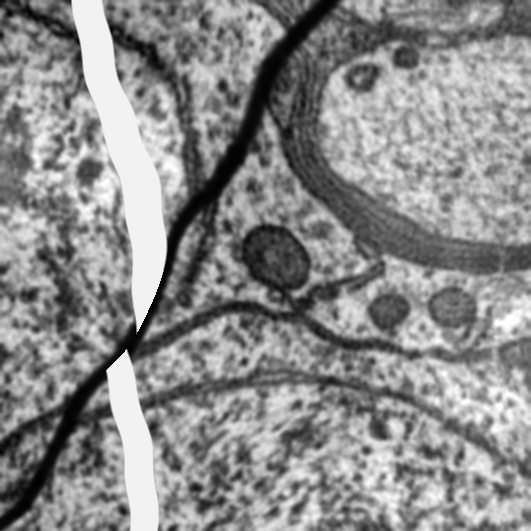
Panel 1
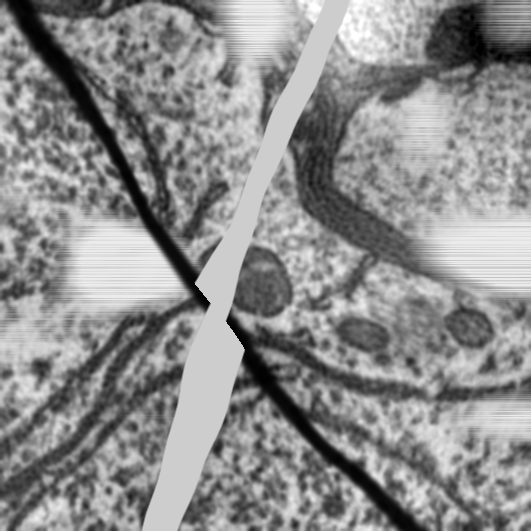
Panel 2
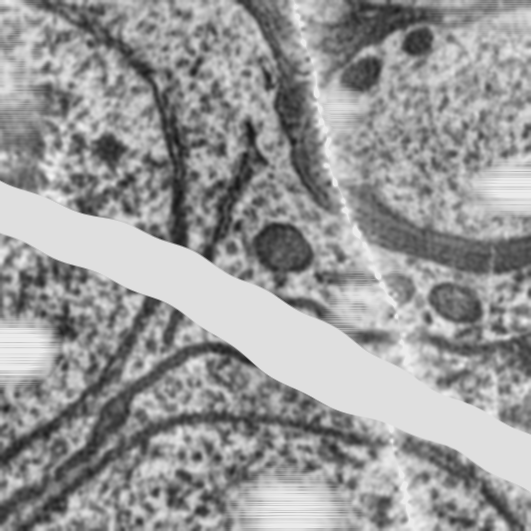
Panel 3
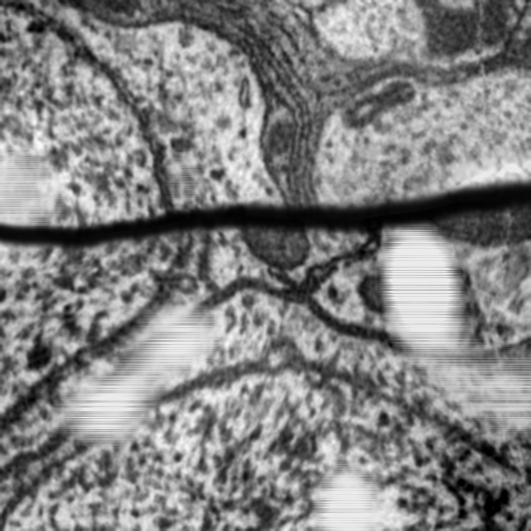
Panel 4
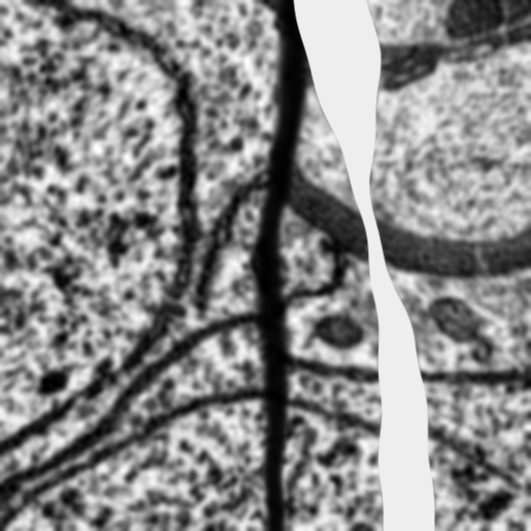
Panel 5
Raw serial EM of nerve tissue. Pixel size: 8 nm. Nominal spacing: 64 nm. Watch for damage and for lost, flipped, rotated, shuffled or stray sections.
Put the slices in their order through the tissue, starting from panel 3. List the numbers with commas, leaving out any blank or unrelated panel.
3, 1, 4, 5, 2

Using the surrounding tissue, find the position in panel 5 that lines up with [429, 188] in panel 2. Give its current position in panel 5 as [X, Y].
[413, 168]

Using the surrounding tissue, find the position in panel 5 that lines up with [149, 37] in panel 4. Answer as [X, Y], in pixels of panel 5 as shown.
[192, 5]

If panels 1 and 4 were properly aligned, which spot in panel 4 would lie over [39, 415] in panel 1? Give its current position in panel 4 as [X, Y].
[35, 375]

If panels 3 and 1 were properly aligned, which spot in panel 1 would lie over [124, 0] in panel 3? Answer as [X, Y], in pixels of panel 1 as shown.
[140, 5]

